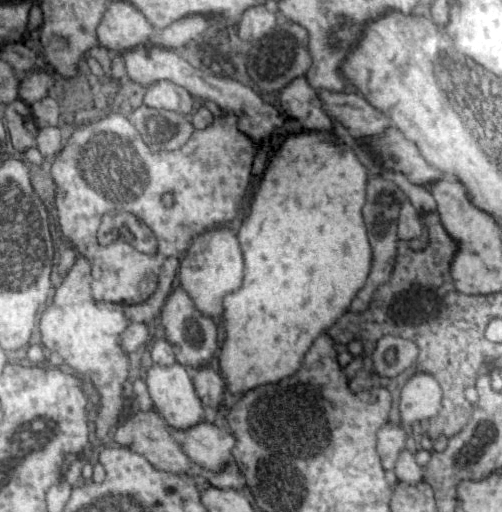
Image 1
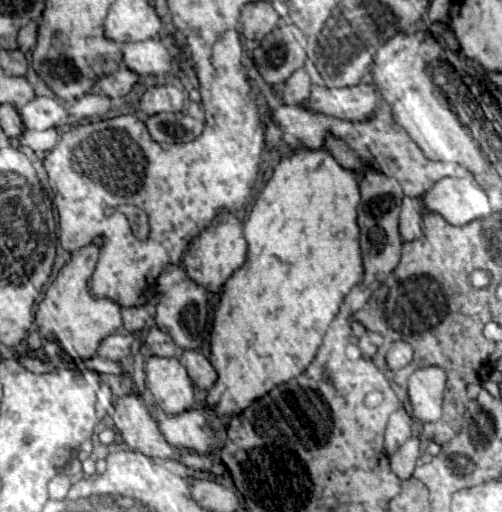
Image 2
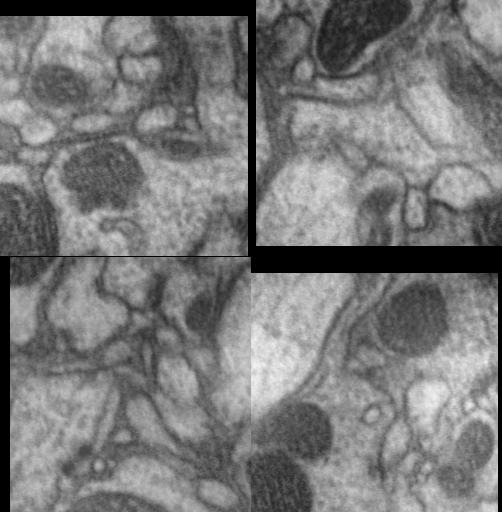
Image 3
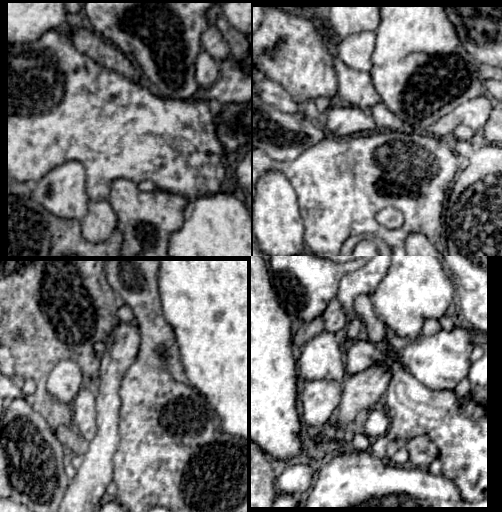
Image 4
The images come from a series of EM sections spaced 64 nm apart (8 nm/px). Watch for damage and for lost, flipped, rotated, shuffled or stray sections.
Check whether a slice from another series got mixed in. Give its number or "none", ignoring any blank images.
none

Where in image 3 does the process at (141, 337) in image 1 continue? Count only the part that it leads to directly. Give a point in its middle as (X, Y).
(118, 351)

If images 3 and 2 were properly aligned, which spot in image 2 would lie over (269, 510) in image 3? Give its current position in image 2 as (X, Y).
(273, 494)

